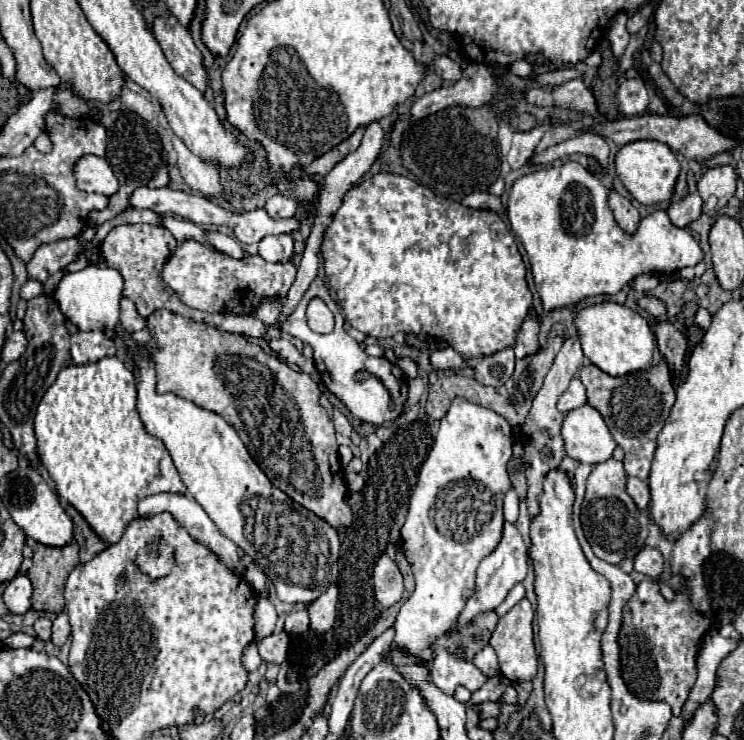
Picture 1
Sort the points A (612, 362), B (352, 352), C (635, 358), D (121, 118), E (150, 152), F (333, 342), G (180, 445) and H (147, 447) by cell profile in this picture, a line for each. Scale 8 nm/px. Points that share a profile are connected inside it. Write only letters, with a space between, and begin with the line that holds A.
A C
B F
D E
G
H

